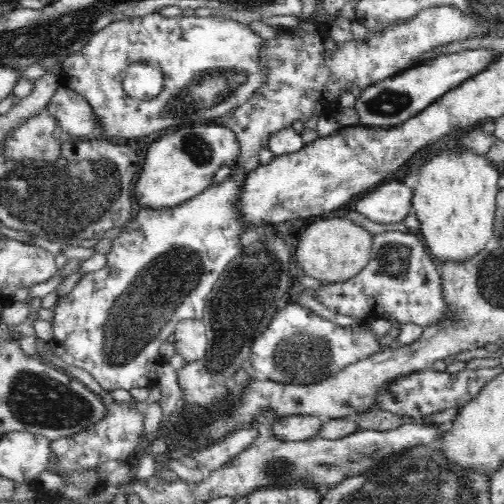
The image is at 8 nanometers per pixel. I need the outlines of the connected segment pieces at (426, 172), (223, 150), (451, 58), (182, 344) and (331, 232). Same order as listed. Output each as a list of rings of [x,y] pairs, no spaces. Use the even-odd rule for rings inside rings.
[[[466,149],[440,151],[419,168],[413,177],[415,186],[412,198],[412,209],[420,221],[419,235],[424,239],[428,253],[434,262],[444,264],[448,261],[463,261],[478,254],[493,235],[496,198],[499,194],[497,186],[502,172],[487,158]]]
[[[214,122],[186,126],[174,134],[166,134],[148,148],[134,196],[141,208],[163,209],[180,206],[213,186],[214,174],[222,166],[234,166],[239,152],[240,143],[235,132]]]
[[[464,50],[456,54],[444,54],[437,58],[398,73],[386,80],[368,86],[358,98],[354,108],[359,115],[359,124],[368,127],[393,127],[416,116],[444,96],[451,88],[460,86],[465,80],[480,74],[488,64],[496,61],[499,53],[489,50]]]
[[[182,320],[176,324],[176,341],[173,343],[175,352],[183,356],[189,363],[202,360],[207,348],[205,324],[201,320]]]
[[[321,217],[310,221],[299,237],[296,260],[310,278],[340,283],[356,276],[369,263],[372,243],[370,232],[346,217]]]

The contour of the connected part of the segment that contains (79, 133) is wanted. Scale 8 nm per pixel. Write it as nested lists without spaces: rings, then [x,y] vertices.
[[[64,85],[54,93],[46,111],[57,120],[61,137],[101,137],[99,122],[93,108],[83,96]]]

